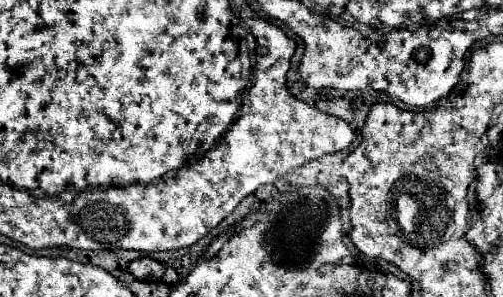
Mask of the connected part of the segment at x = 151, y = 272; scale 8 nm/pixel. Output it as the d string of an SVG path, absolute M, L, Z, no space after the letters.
M151 257L135 259L129 263L129 271L135 275L139 281L159 281L163 275L163 265Z

